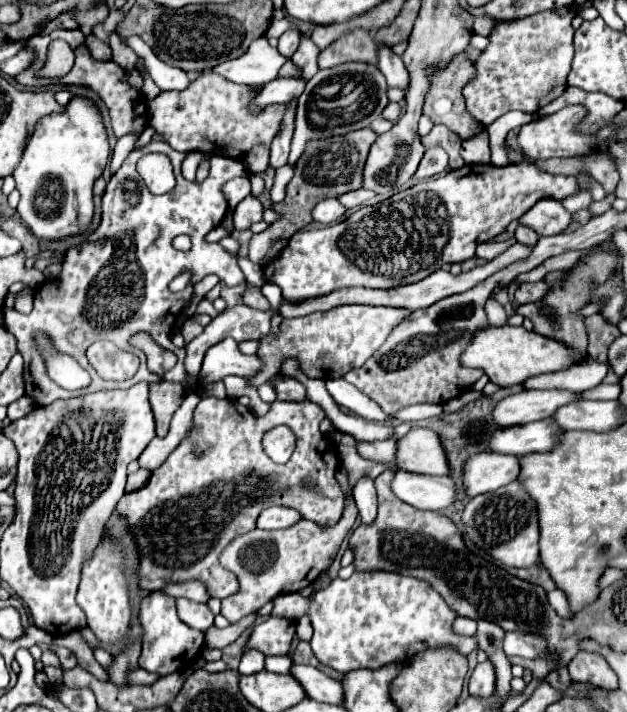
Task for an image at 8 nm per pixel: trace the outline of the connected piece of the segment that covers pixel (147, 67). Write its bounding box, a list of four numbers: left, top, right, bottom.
[126,36,190,90]

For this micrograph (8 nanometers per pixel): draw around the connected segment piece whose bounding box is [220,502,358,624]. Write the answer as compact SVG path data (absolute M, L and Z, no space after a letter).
M346 502L344 516L336 526L326 526L318 528L310 520L300 520L296 526L284 528L284 530L250 530L248 534L236 536L230 544L228 550L220 554L220 564L234 572L240 584L240 590L228 598L222 600L222 616L234 624L240 618L244 618L250 612L260 610L266 602L280 594L290 594L290 592L300 592L302 588L310 586L320 572L330 564L334 554L338 552L342 540L348 536L356 522L358 510L354 502Z

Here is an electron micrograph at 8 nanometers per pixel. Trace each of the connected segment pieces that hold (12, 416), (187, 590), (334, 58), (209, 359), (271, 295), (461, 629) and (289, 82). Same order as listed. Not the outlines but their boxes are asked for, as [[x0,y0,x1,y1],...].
[[8,396,36,422],[160,582,210,602],[318,30,376,68],[200,338,260,384],[261,282,282,310],[452,618,476,636],[248,78,306,112]]

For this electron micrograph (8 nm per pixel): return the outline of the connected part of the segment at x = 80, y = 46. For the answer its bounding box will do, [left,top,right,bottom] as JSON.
[14,30,148,138]

